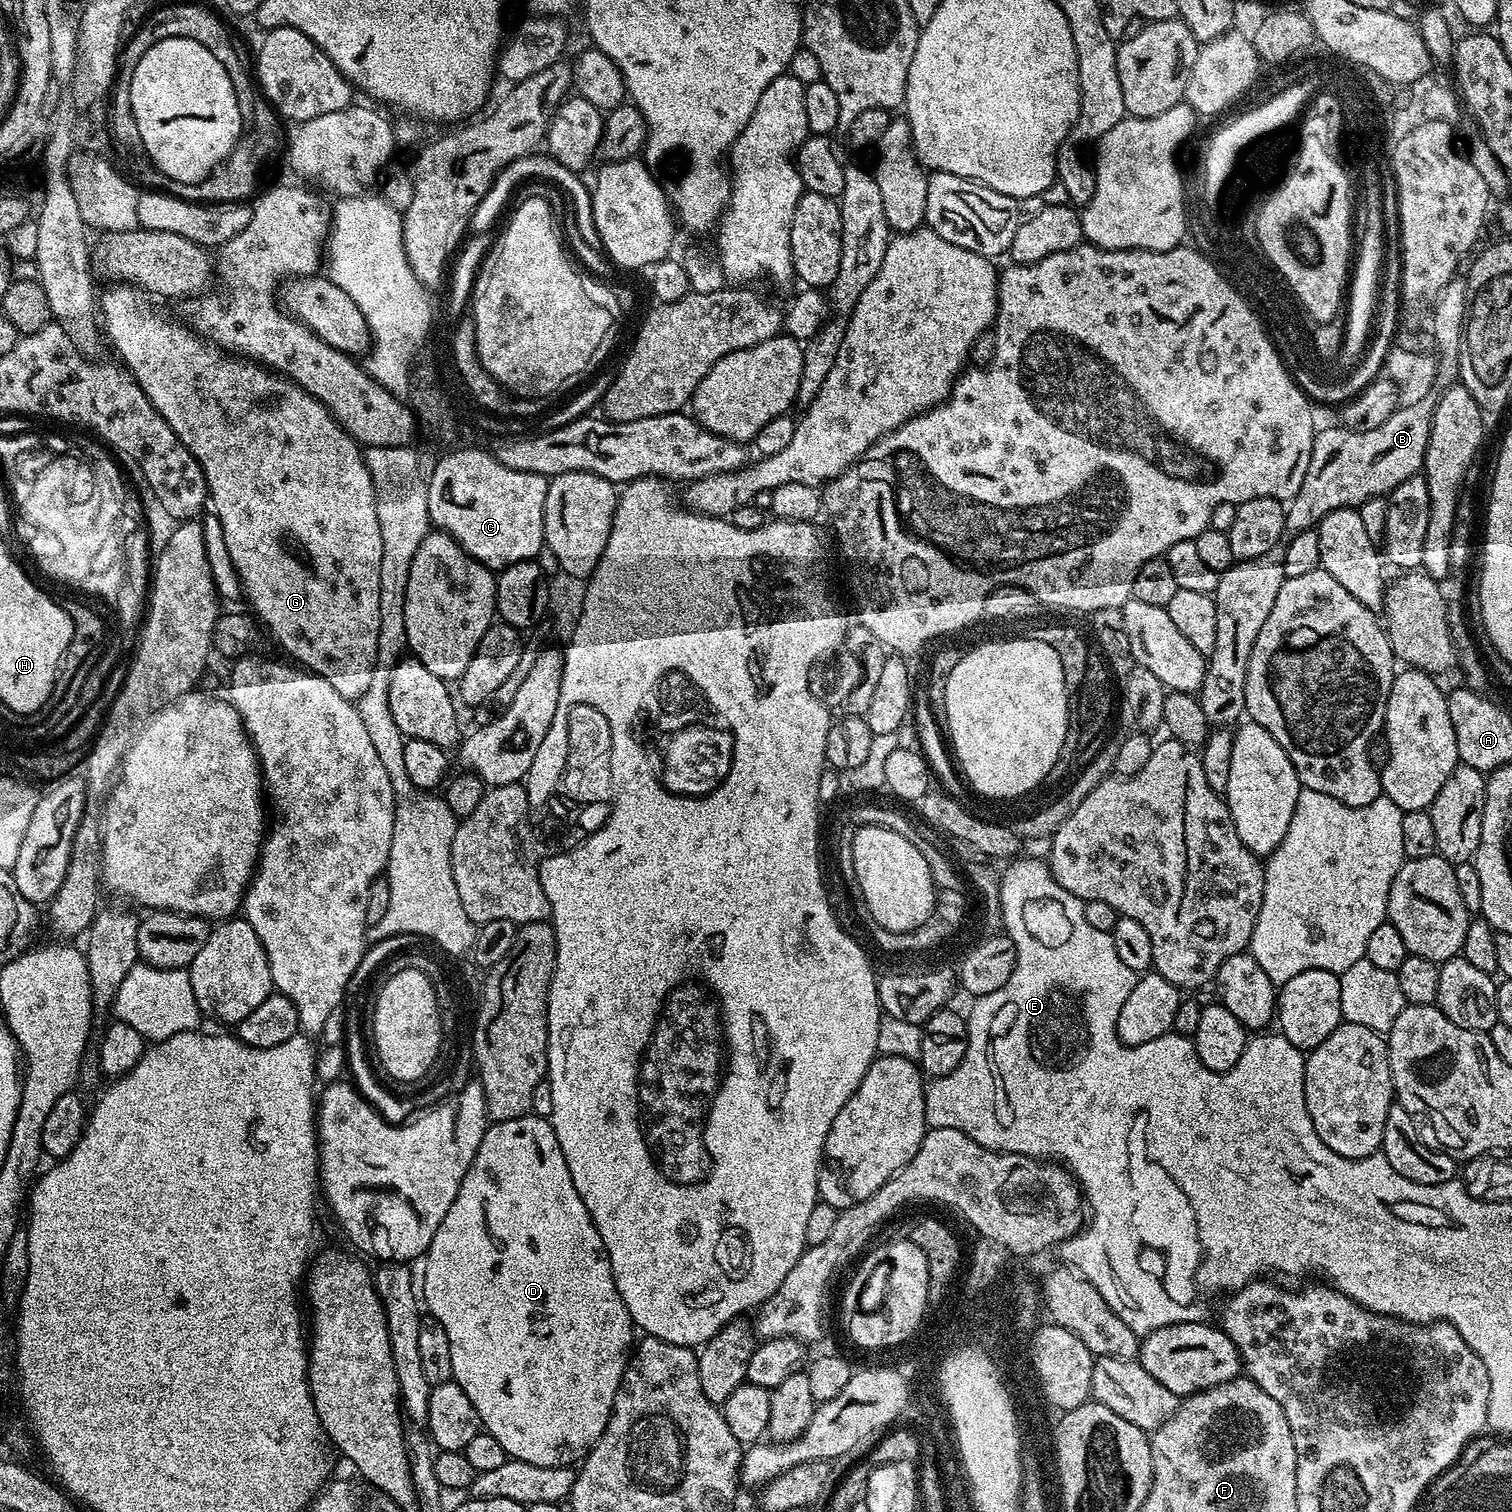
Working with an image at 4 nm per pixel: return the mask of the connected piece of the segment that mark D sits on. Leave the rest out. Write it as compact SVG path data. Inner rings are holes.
M529 1114L513 1120L489 1123L478 1146L478 1154L474 1154L474 1162L466 1178L462 1178L462 1186L450 1210L446 1210L442 1226L438 1226L430 1242L422 1260L423 1264L422 1300L426 1305L427 1315L429 1312L432 1315L429 1317L439 1324L440 1328L446 1330L446 1338L450 1338L452 1380L458 1386L462 1386L462 1390L466 1390L466 1398L474 1402L474 1410L478 1410L483 1431L494 1434L494 1438L498 1438L498 1446L502 1446L502 1450L506 1450L508 1457L514 1460L542 1467L566 1467L583 1461L606 1430L606 1422L612 1413L615 1395L618 1394L619 1384L624 1377L624 1369L628 1367L630 1349L634 1344L634 1325L622 1302L622 1294L618 1294L612 1263L606 1254L602 1238L593 1226L578 1190L574 1190L570 1166L566 1166L562 1146L547 1119Z

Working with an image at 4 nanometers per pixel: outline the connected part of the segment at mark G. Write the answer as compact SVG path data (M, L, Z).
M116 308L116 312L112 314L112 318L102 318L102 322L110 322L114 334L116 334L116 341L113 342L111 347L114 349L114 352L117 352L117 354L121 356L119 359L122 361L123 367L127 368L128 371L132 373L132 377L136 380L137 386L139 386L146 394L146 398L152 403L154 410L160 412L160 415L164 417L164 420L168 422L170 430L174 430L176 437L191 450L194 459L200 463L200 469L208 483L208 500L210 501L211 511L216 514L218 522L220 522L222 526L222 534L224 535L224 541L222 544L227 548L229 558L232 560L232 565L240 578L243 595L246 598L248 595L248 600L252 603L253 610L251 609L251 611L254 613L255 619L259 621L263 627L264 624L268 627L269 634L272 635L273 638L293 656L291 659L295 661L297 665L303 666L307 671L314 672L322 678L326 678L326 682L330 682L330 686L334 686L334 690L338 690L338 694L342 694L346 699L353 702L359 700L362 694L366 694L366 689L370 686L370 678L374 674L374 670L377 666L376 655L378 654L378 630L380 629L380 623L378 622L378 582L380 581L380 563L382 562L382 530L378 530L376 487L372 485L372 475L370 474L368 465L364 463L364 452L362 451L361 445L357 444L356 439L353 438L347 430L342 428L339 423L337 423L336 417L328 411L328 408L325 407L320 399L317 399L309 393L307 389L301 388L295 380L289 378L287 375L281 374L279 371L269 370L263 363L249 358L241 358L236 354L229 354L224 348L209 342L200 334L198 334L198 344L196 344L196 336L193 340L162 338L162 340L164 340L162 344L160 344L160 336L156 336L156 338L140 338L140 334L138 334L136 328L134 328L134 330L132 330L132 326L128 328L128 314L126 314L126 318L124 318L124 314L118 312L118 308Z

